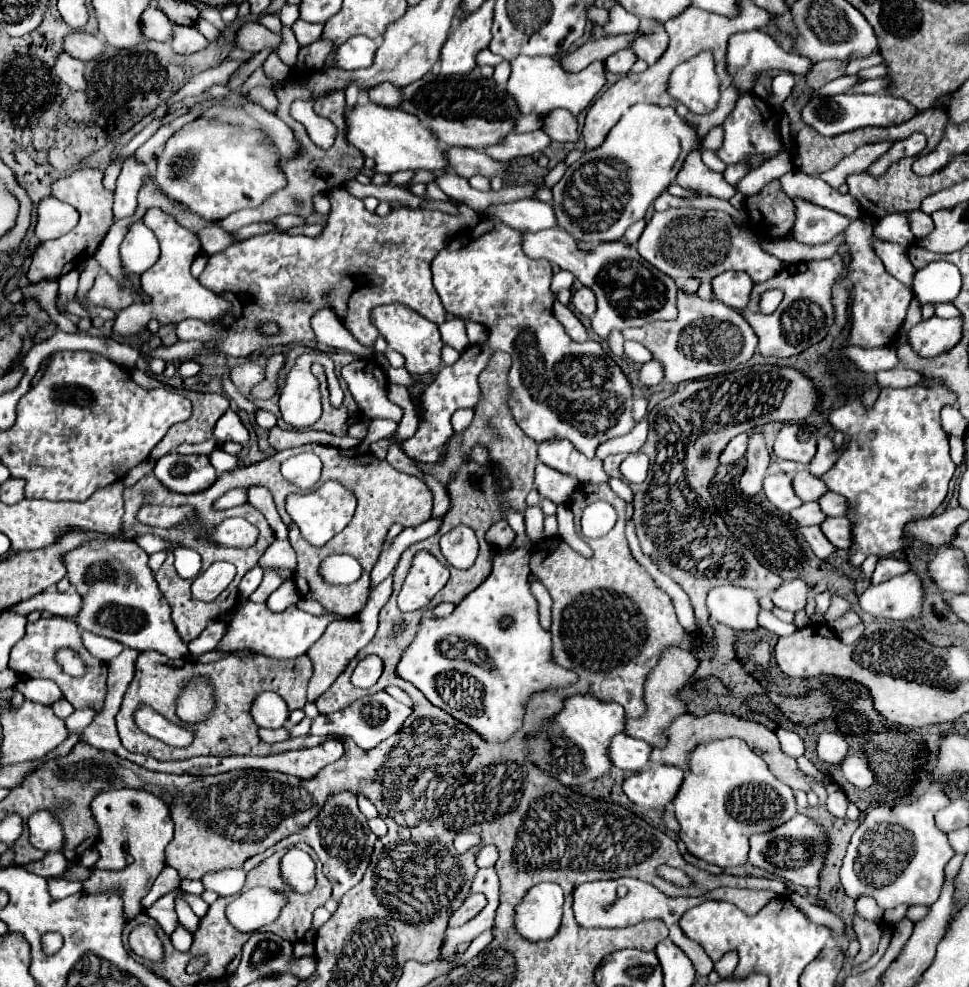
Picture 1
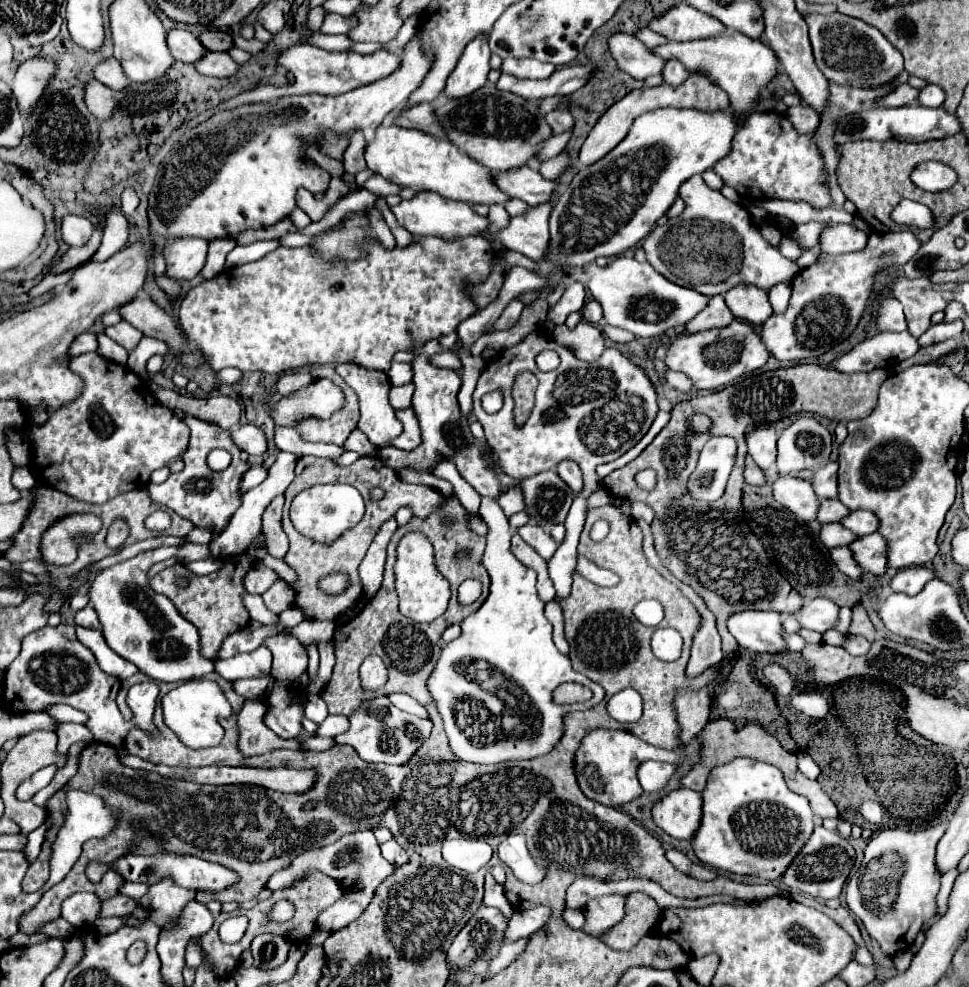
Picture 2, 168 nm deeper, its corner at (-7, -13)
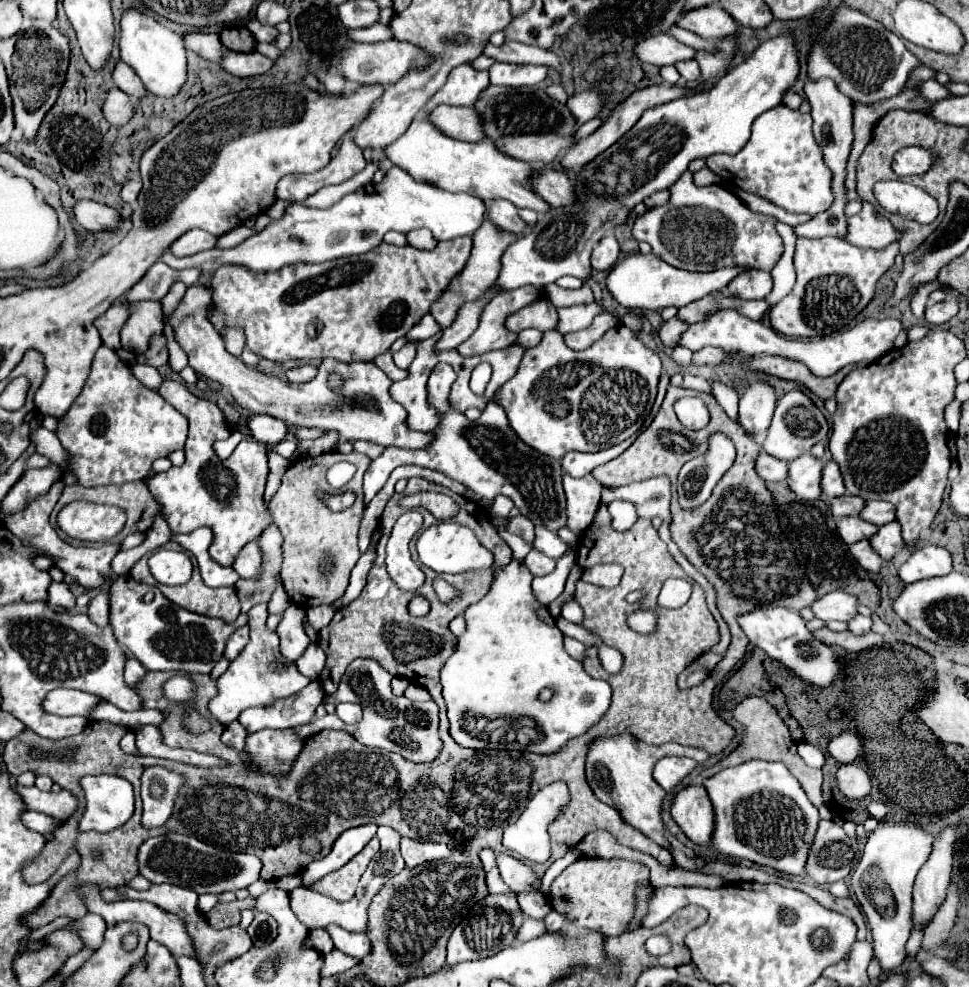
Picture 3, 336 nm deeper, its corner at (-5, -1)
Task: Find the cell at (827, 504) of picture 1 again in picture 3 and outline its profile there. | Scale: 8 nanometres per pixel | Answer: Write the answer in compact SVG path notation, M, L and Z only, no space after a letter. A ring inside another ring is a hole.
M867 500L865 508L859 512L859 516L865 522L881 526L881 524L895 520L895 506L891 506L889 502L881 502L881 500Z

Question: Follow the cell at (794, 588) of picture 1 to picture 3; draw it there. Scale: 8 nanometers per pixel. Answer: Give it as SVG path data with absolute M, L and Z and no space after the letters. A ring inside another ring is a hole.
M835 590L831 594L819 596L813 604L811 610L817 618L821 620L851 620L857 614L857 598L843 590Z

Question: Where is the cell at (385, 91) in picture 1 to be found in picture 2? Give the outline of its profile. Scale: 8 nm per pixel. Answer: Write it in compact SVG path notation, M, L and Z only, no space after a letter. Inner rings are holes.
M421 104L421 106L413 106L409 110L405 110L405 114L399 114L395 118L397 126L403 128L417 128L421 132L433 134L435 138L447 138L441 122L437 122L435 114L435 106L433 104Z

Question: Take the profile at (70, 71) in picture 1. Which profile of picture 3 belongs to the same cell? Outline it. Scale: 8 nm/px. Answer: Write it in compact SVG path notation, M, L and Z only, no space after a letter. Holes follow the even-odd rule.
M113 86L111 90L107 90L107 98L103 104L103 116L113 126L125 124L133 116L133 98L125 94L123 90L119 90L117 86Z

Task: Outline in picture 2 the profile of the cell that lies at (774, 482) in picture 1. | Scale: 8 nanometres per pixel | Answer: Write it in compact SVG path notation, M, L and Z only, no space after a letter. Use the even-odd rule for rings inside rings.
M797 476L779 478L773 484L773 494L777 502L787 506L793 514L797 514L797 518L805 518L805 520L815 518L821 504L817 500L817 494L813 492L811 482Z

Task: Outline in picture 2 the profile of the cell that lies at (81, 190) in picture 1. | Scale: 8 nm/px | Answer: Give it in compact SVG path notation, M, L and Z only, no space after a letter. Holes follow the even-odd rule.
M101 222L101 228L97 228L93 234L91 234L91 238L87 240L87 244L85 246L81 246L81 248L69 248L67 250L67 254L63 254L63 258L51 268L51 272L59 272L59 270L71 270L71 268L75 268L75 266L79 266L79 264L83 264L83 262L87 262L93 254L95 254L95 250L99 248L99 244L101 244L101 234L103 234L103 222Z

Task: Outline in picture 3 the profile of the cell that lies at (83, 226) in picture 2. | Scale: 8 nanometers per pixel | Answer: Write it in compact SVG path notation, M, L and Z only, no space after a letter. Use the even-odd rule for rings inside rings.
M83 200L73 206L75 220L81 228L89 232L99 232L99 230L109 230L115 228L117 224L117 212L105 204L93 202L93 200Z

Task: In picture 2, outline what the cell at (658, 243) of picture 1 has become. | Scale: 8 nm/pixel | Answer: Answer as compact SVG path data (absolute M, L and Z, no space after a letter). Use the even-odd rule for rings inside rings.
M693 176L683 182L679 196L685 202L681 216L653 228L643 240L643 250L651 266L671 282L715 296L725 294L739 282L769 290L799 272L795 262L787 260L761 236L745 206L727 200L717 190L711 190L701 176Z

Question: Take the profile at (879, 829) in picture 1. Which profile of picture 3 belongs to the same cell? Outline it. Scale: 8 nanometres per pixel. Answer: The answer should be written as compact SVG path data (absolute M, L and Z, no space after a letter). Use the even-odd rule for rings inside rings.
M881 822L877 830L869 834L863 858L851 876L851 890L859 900L863 914L867 916L873 934L875 956L883 970L899 968L905 960L905 944L913 928L913 882L931 852L931 844L933 834L917 824Z

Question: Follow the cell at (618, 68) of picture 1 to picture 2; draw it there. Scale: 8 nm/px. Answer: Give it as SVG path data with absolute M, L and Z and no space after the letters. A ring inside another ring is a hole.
M629 34L611 36L609 50L621 70L631 74L635 80L645 80L647 76L661 74L665 66L665 58L653 54L641 40Z

